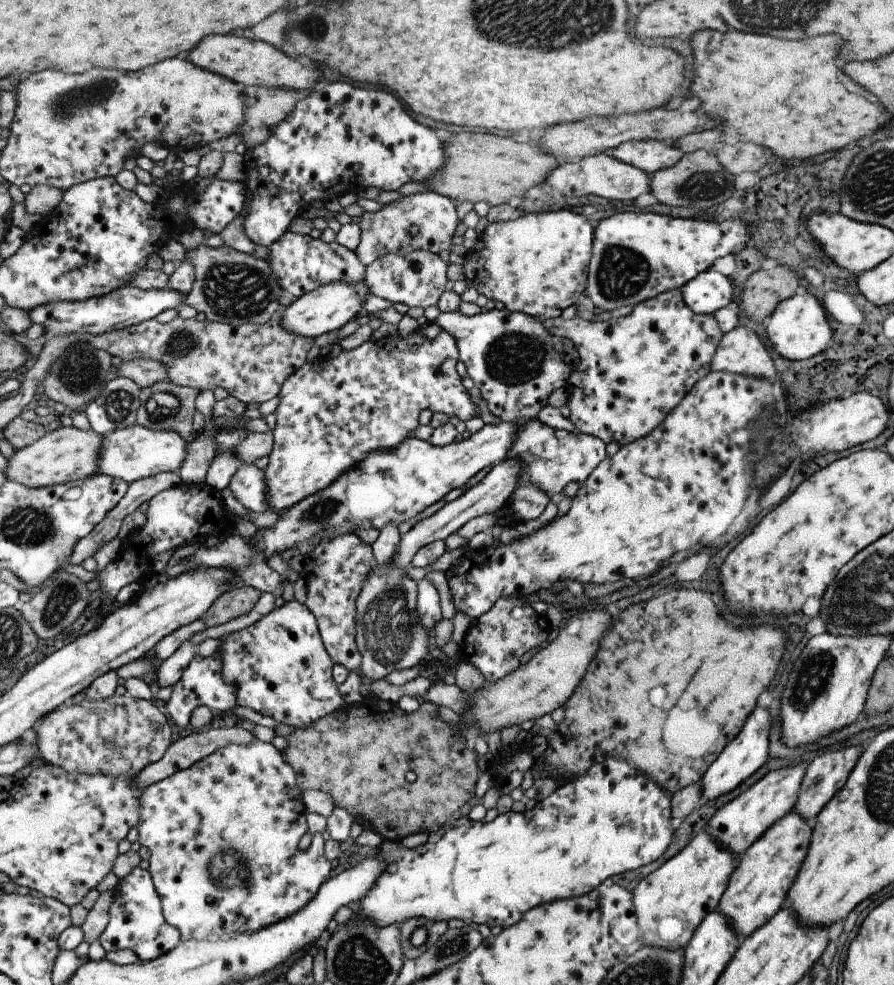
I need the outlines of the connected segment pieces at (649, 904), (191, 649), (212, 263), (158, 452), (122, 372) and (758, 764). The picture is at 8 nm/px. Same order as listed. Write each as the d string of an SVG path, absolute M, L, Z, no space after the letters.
M704 830L698 833L698 836L695 836L690 844L686 845L686 848L642 879L632 894L643 944L671 951L683 950L694 936L695 930L700 926L704 917L717 910L718 903L727 889L731 872L736 868L737 862L736 855L726 849L724 845L719 845L707 830Z
M190 638L183 642L170 657L163 660L157 672L160 688L164 686L173 687L180 680L184 669L196 654L198 654L197 646L191 642Z
M202 244L193 250L182 250L181 253L195 272L192 290L185 296L184 304L192 306L197 312L204 312L206 320L234 326L246 323L261 325L280 316L280 312L283 313L285 306L278 300L284 290L266 260L256 259L252 255L235 251L224 244L219 247L208 247Z
M138 424L116 429L110 434L103 435L97 472L100 475L122 479L128 484L158 473L176 472L184 460L187 444L174 431L155 431Z
M132 359L124 361L118 369L118 376L133 380L142 389L169 380L164 364L158 360Z
M756 706L754 712L746 719L742 730L706 769L705 775L700 780L701 794L704 795L704 798L713 801L719 796L732 792L766 764L766 761L770 758L768 756L768 752L770 752L768 736L771 724L772 720L770 720L770 714L766 712L766 707Z

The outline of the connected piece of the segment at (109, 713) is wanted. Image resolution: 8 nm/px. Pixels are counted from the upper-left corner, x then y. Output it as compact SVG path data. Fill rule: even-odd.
M130 694L112 695L104 700L83 699L80 704L68 704L49 712L30 733L39 744L41 758L46 763L58 765L68 772L104 773L112 776L136 776L149 764L160 760L172 742L168 720L152 701L137 699Z

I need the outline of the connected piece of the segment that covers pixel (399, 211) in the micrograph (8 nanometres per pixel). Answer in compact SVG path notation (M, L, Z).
M426 191L402 195L376 212L364 211L359 223L361 241L354 252L368 266L377 258L389 254L405 257L411 252L425 250L438 255L442 250L451 250L454 233L462 222L456 213L456 207L457 204L452 199Z

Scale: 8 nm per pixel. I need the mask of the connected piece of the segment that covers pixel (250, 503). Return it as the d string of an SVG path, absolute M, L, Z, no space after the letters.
M240 465L231 478L229 488L248 511L263 513L269 510L265 474L254 465Z

